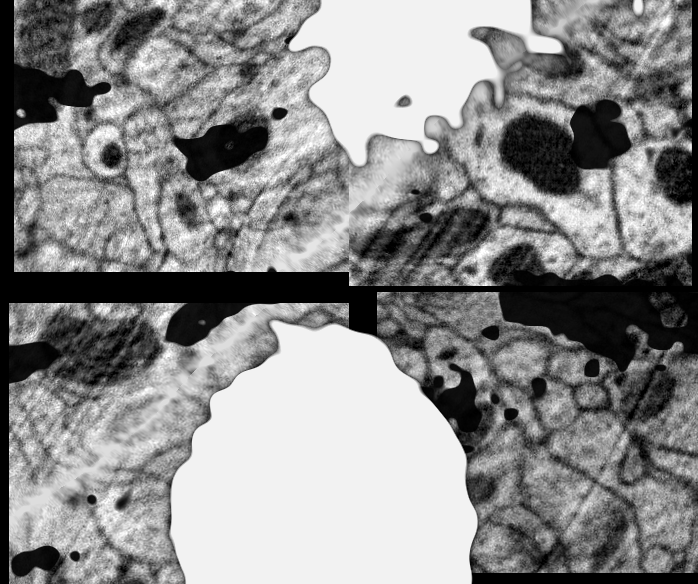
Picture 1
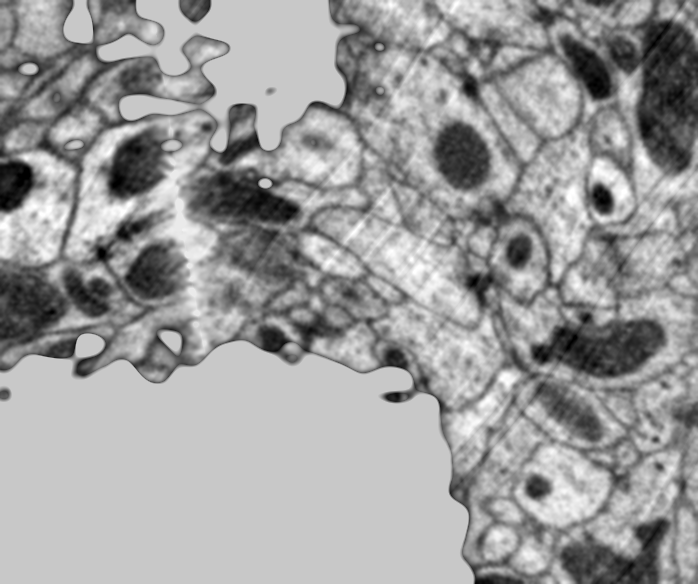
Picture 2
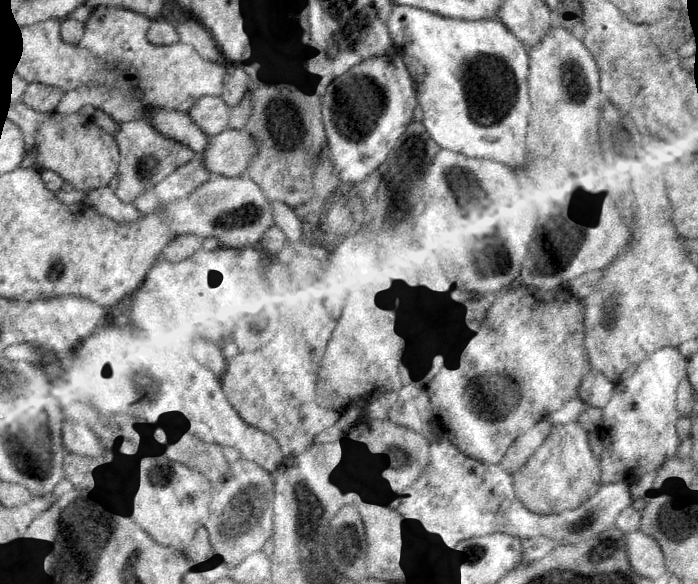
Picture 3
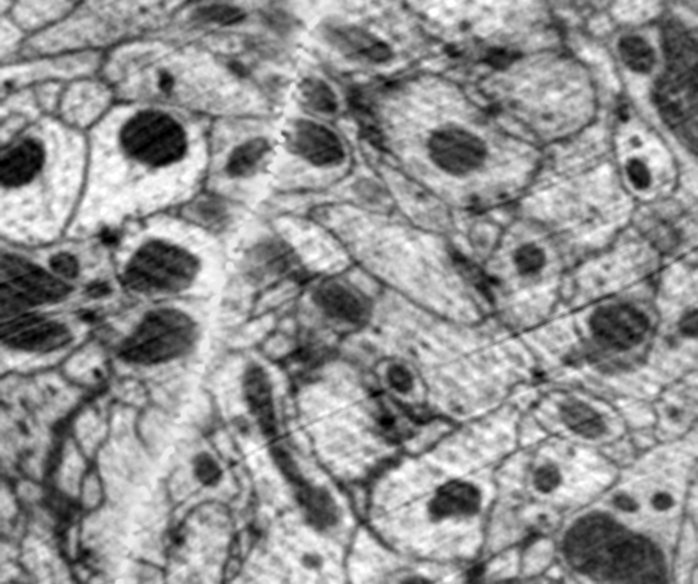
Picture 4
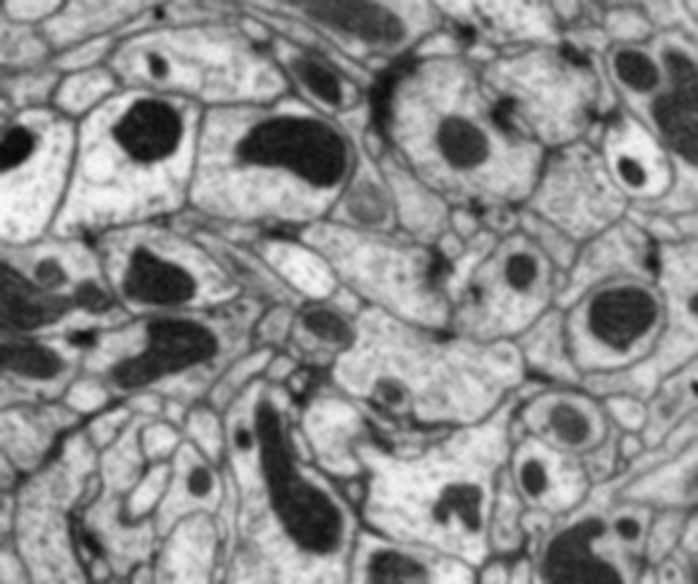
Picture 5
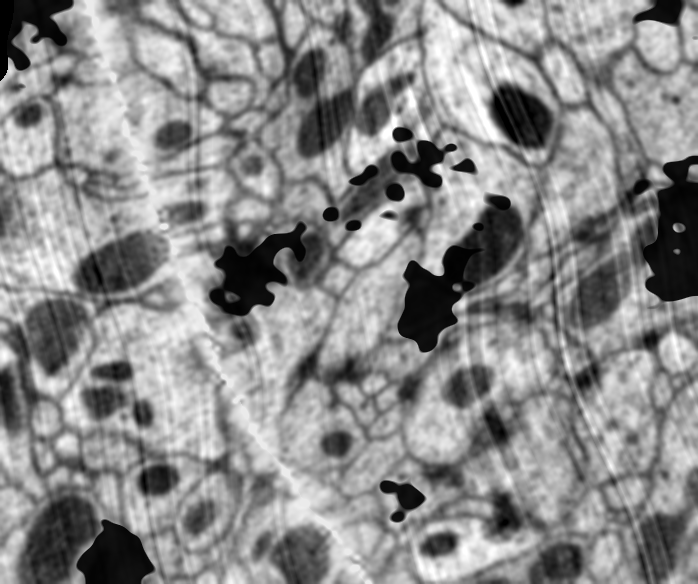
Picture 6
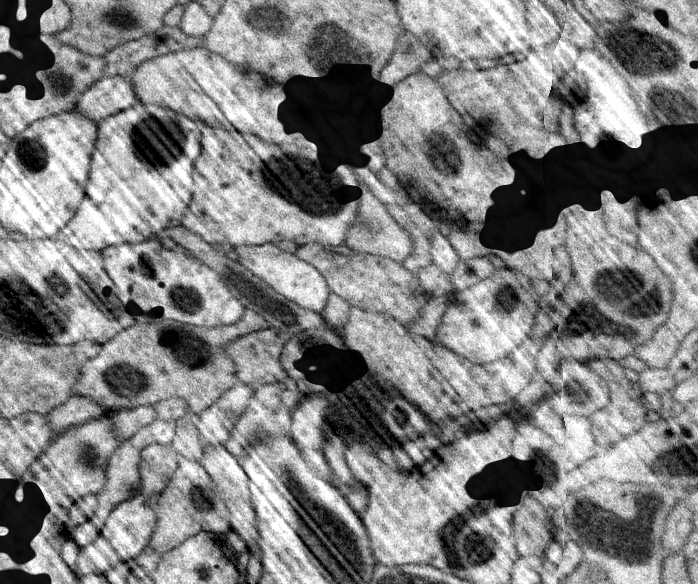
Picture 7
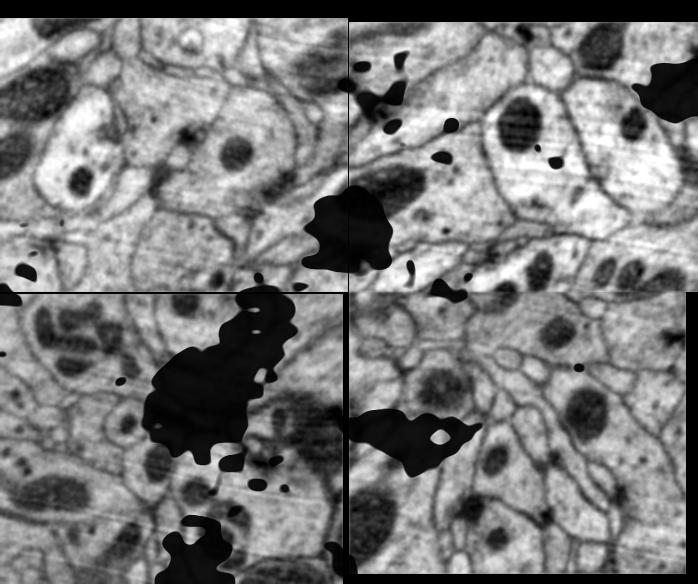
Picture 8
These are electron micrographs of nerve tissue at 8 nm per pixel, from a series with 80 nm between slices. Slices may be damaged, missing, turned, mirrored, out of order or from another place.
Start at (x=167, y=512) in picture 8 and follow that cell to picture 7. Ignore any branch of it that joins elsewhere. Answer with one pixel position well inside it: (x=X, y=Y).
(x=533, y=532)

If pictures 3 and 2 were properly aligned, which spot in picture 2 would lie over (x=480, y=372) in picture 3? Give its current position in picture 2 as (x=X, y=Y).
(x=437, y=162)

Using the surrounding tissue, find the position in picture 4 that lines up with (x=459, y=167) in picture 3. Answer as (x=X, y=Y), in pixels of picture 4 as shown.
(x=223, y=166)

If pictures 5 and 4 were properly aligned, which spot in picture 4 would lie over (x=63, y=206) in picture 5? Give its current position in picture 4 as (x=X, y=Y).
(x=82, y=206)

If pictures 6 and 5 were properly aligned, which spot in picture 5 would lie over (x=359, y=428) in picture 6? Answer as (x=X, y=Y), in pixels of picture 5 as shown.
(x=501, y=252)

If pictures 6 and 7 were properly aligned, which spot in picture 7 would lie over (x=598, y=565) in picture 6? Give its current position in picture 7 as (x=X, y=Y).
(x=616, y=10)

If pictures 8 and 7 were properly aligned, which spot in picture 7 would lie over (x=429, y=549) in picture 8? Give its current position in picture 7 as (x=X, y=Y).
(x=274, y=580)

